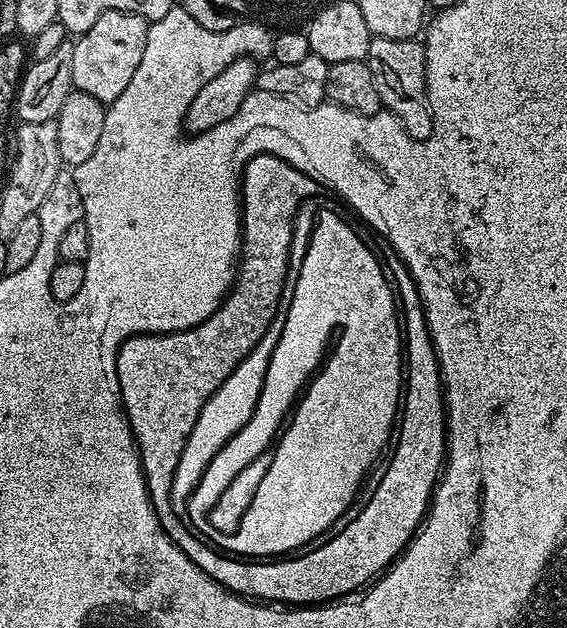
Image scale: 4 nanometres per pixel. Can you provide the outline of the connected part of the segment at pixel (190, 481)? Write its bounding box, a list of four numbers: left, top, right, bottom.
[178,304,292,490]

